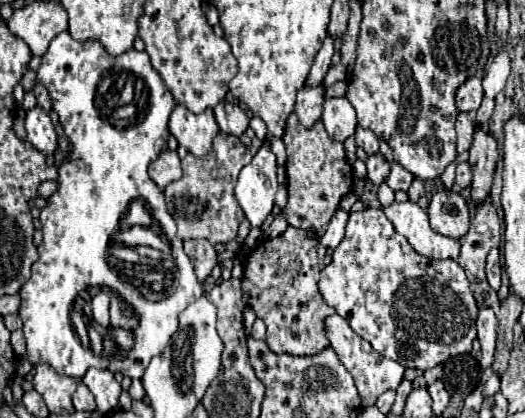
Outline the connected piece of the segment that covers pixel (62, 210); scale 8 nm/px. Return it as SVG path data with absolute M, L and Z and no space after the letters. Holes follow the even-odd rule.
M61 32L51 40L49 50L43 54L43 64L37 70L37 80L49 90L53 110L57 110L59 122L65 134L69 136L73 150L67 156L67 160L59 166L59 190L49 198L49 204L41 210L43 244L37 248L39 260L33 264L31 278L25 282L25 286L19 292L23 300L19 314L23 318L23 332L27 340L27 360L33 366L49 364L55 372L77 380L81 380L89 368L111 370L113 364L123 376L141 378L149 360L161 354L161 350L169 344L169 338L177 332L177 324L179 324L177 316L203 294L203 288L195 278L193 264L183 252L183 242L177 238L177 226L173 222L173 216L167 212L163 192L147 174L149 162L153 162L161 154L167 142L169 136L167 120L177 102L173 94L167 90L167 86L163 84L159 72L151 66L147 52L139 52L131 48L121 56L109 56L99 42L93 40L77 42L71 38L69 32ZM135 198L145 202L149 214L159 222L163 234L173 244L171 272L153 272L147 270L147 266L145 270L129 268L129 264L119 262L109 252L111 236L119 230L119 222L127 214L129 202ZM89 286L107 286L115 290L127 304L133 306L135 316L139 318L139 328L135 328L133 332L135 346L129 350L127 358L122 358L119 362L97 356L90 347L83 346L69 318L75 296Z

